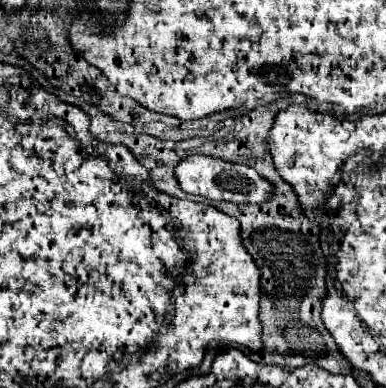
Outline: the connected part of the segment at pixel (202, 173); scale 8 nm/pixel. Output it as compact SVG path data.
M189 155L175 167L175 179L185 193L203 195L211 201L233 201L233 203L263 203L271 197L271 185L259 177L259 173L241 163L229 163L207 155Z

